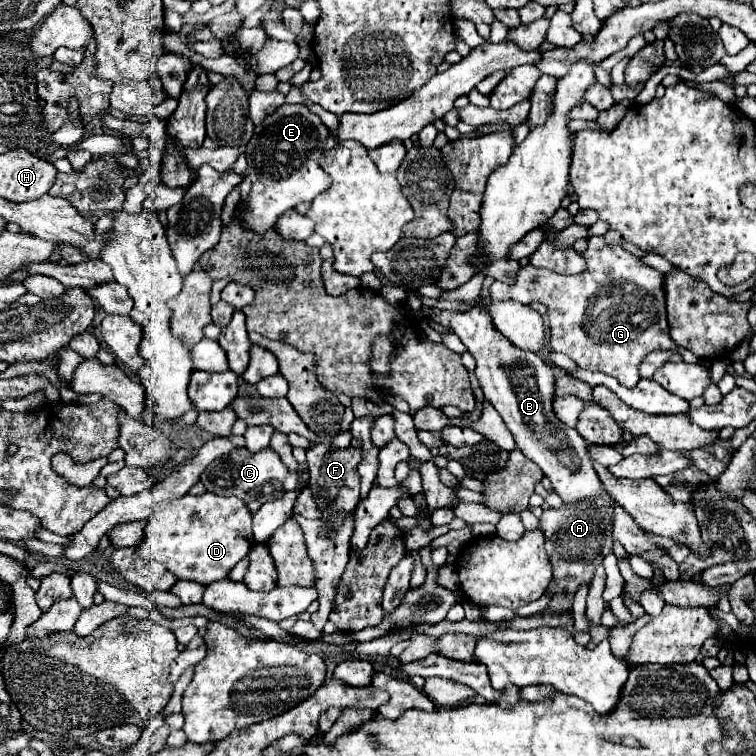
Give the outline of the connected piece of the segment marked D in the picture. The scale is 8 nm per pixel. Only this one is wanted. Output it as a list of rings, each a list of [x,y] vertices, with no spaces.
[[[203,493],[199,497],[185,495],[181,499],[161,503],[147,521],[141,545],[135,545],[133,549],[147,561],[163,563],[169,573],[179,579],[209,585],[211,581],[225,579],[229,571],[251,551],[251,547],[253,533],[247,505],[237,497]]]

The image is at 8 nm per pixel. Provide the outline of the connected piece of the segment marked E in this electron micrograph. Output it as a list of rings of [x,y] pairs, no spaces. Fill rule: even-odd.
[[[285,103],[285,105],[277,107],[271,115],[267,115],[263,119],[263,123],[259,123],[255,127],[253,137],[245,147],[245,155],[247,155],[247,163],[249,163],[249,167],[245,171],[247,173],[245,181],[249,181],[251,187],[247,189],[247,187],[239,185],[241,187],[241,199],[245,201],[245,203],[241,203],[239,213],[245,219],[247,229],[253,229],[257,233],[265,233],[267,229],[271,229],[275,225],[275,221],[281,217],[281,213],[295,209],[299,203],[309,203],[317,197],[317,193],[323,193],[325,189],[329,189],[331,177],[319,165],[325,141],[327,141],[327,127],[317,115],[313,115],[307,109],[307,105]]]

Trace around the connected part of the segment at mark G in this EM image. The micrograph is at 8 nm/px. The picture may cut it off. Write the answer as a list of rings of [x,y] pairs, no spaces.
[[[589,237],[589,247],[583,257],[587,261],[587,271],[571,277],[533,265],[521,267],[515,285],[495,281],[489,287],[491,299],[545,303],[549,309],[553,335],[549,345],[553,351],[569,355],[581,369],[601,371],[617,377],[623,387],[635,387],[641,361],[647,353],[675,347],[669,339],[663,275],[643,265],[619,245],[607,245],[603,237]]]

